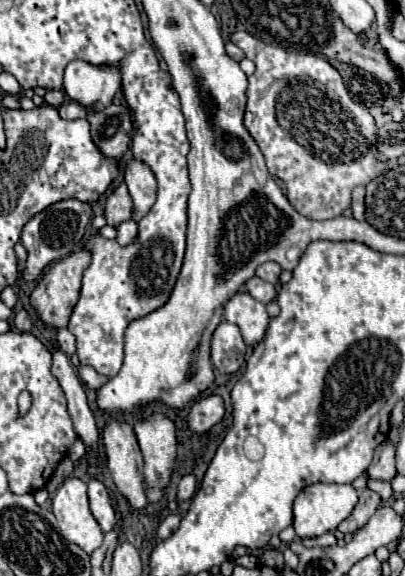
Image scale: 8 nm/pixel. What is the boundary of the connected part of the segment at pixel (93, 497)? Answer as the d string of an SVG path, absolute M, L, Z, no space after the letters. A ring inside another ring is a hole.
M90 480L88 482L88 498L90 498L90 510L96 518L96 522L100 524L100 528L104 532L110 532L116 524L116 518L114 518L114 508L110 504L110 496L108 496L104 482Z

